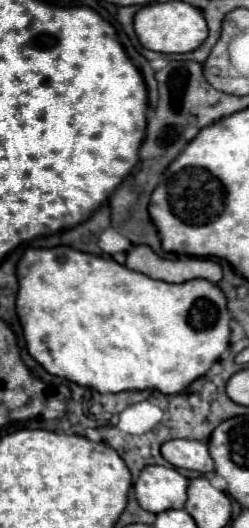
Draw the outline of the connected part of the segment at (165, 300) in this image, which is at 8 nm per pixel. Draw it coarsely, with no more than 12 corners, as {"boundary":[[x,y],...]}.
{"boundary":[[28,249],[28,353],[100,393],[184,391],[224,353],[206,279]]}

